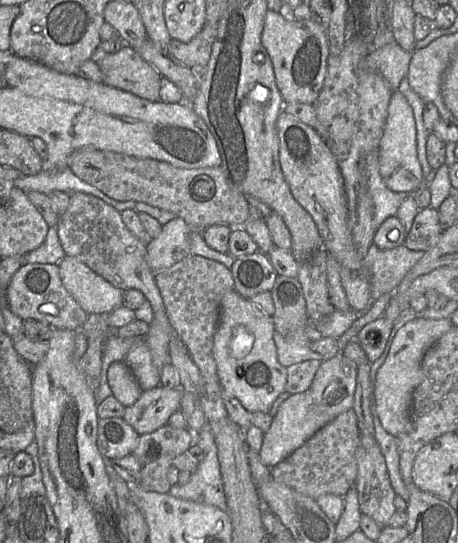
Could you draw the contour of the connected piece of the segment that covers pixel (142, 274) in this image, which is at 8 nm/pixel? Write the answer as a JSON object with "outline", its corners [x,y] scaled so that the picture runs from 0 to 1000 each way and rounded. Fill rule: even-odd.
{"outline":[[[179,354],[155,355],[151,363],[151,379],[146,387],[129,398],[124,413],[127,436],[144,471],[155,471],[175,479],[207,503],[262,534],[299,532],[310,538],[330,562],[334,586],[369,613],[371,626],[386,624],[389,617],[371,593],[352,541],[338,519],[338,501],[325,492],[319,481],[319,451],[279,424],[266,407],[264,392],[218,365]]]}

